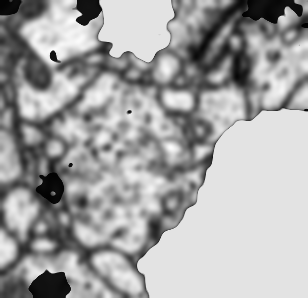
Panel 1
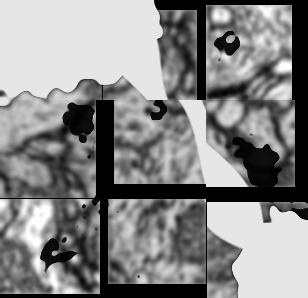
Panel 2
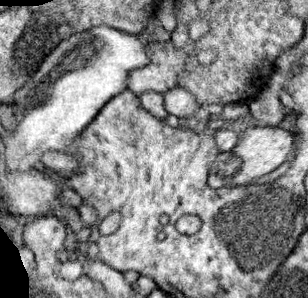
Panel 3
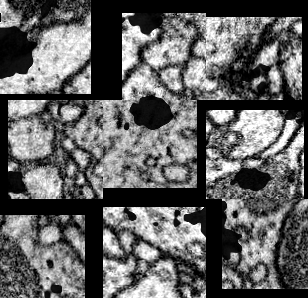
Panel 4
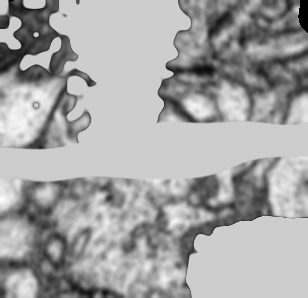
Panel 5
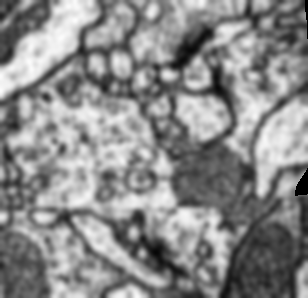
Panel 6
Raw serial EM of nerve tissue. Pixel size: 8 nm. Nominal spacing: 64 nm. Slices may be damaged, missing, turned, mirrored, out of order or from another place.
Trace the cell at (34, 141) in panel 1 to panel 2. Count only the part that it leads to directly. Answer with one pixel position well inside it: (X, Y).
(49, 147)

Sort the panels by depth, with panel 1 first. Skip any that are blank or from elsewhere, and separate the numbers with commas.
1, 6, 3, 4, 5, 2

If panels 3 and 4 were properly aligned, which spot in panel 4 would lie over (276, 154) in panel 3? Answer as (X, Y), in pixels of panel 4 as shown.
(270, 133)

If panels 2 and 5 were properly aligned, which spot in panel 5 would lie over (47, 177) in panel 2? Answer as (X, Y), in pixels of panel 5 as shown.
(35, 244)

